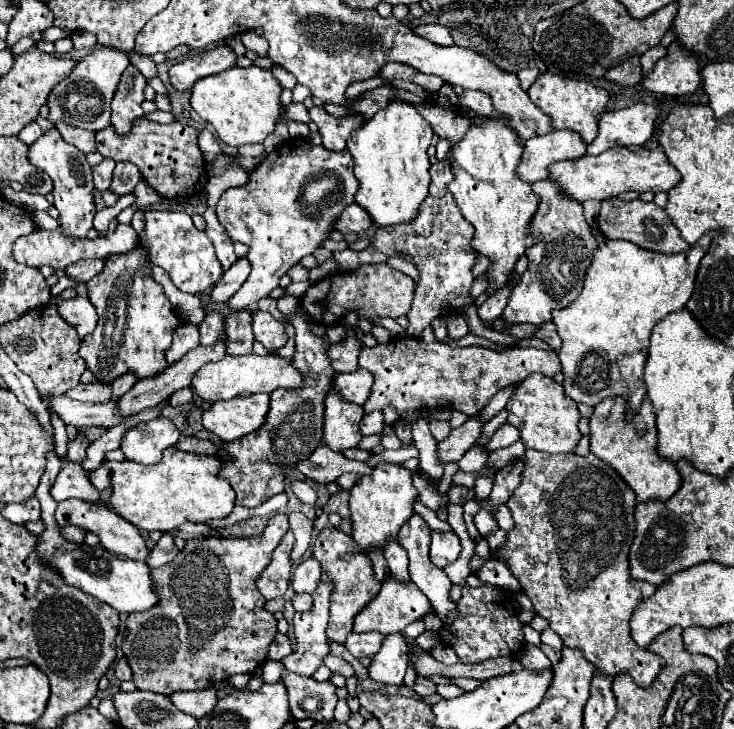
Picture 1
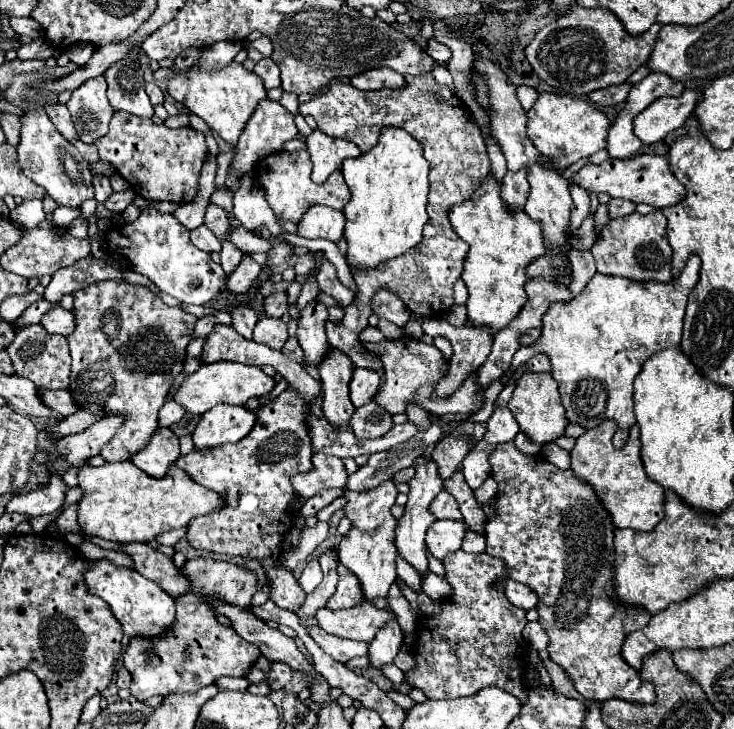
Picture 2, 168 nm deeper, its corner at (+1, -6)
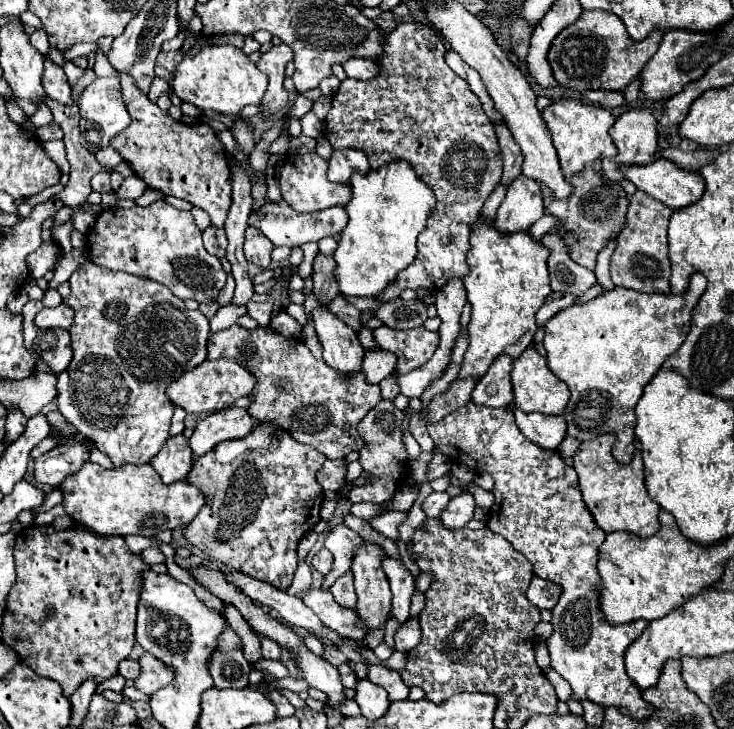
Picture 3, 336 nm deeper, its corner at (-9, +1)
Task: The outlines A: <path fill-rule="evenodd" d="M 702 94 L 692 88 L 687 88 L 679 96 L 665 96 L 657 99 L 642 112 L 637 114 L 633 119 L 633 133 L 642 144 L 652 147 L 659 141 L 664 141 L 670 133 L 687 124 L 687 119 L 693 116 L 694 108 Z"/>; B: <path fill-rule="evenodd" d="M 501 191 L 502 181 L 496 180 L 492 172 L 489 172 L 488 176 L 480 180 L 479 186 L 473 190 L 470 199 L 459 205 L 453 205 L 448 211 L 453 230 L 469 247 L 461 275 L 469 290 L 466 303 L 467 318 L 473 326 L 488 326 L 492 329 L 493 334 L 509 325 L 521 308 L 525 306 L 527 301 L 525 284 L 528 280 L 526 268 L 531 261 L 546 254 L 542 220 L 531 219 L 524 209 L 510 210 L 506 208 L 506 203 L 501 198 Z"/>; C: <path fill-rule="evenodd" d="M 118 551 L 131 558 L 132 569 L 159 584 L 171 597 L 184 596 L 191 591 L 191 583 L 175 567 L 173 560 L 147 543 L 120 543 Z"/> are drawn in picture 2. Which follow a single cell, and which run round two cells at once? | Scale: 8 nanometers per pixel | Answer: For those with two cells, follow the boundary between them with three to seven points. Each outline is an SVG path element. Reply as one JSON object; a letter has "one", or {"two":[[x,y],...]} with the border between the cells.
{"A":"one","B":"one","C":"one"}

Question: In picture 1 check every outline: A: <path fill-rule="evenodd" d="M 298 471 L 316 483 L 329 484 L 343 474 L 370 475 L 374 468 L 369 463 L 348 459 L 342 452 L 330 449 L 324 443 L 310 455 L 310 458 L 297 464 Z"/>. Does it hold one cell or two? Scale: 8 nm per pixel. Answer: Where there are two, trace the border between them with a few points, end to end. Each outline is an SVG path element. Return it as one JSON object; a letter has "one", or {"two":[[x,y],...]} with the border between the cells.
{"A":"one"}

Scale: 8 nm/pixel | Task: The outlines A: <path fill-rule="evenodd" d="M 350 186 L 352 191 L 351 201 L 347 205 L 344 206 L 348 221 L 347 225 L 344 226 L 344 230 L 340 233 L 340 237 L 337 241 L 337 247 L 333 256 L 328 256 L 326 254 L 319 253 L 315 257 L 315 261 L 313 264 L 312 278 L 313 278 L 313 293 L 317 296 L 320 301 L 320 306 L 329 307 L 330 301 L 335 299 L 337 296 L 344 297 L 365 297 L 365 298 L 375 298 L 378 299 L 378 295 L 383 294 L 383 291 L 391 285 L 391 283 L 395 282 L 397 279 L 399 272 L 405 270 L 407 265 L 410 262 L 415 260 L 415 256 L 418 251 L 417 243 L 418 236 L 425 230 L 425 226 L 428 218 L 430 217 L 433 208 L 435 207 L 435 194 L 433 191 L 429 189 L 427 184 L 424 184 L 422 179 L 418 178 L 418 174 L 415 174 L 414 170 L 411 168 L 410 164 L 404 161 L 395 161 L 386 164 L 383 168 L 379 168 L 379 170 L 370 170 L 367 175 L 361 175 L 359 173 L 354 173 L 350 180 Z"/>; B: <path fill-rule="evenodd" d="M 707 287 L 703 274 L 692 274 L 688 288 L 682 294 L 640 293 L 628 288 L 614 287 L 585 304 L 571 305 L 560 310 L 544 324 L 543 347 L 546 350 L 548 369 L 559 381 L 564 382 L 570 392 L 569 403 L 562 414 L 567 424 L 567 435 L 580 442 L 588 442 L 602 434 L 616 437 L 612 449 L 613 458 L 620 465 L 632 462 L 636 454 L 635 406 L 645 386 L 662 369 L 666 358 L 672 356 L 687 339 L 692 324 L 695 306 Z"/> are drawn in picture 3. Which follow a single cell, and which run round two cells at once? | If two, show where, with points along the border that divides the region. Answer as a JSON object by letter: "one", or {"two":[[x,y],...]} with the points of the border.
{"A":{"two":[[333,256],[335,265],[332,274],[336,281],[337,291],[340,294]]},"B":"one"}

